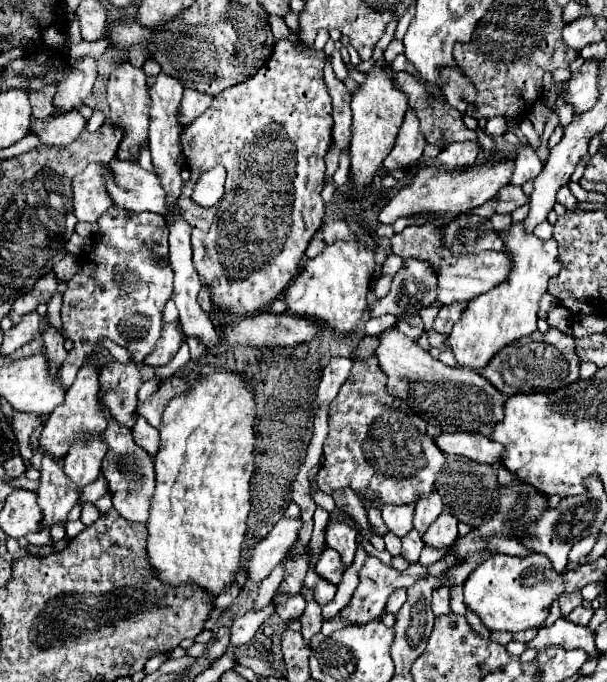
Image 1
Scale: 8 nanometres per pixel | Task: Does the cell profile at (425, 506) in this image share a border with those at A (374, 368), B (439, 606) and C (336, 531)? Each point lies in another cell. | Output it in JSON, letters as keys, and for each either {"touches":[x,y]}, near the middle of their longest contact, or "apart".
{"A":{"touches":[421,494]},"B":"apart","C":"apart"}

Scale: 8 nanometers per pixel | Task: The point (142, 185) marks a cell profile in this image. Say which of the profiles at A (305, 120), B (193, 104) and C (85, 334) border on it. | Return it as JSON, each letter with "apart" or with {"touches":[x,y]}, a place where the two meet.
{"A":{"touches":[180,208]},"B":"apart","C":{"touches":[141,211]}}

